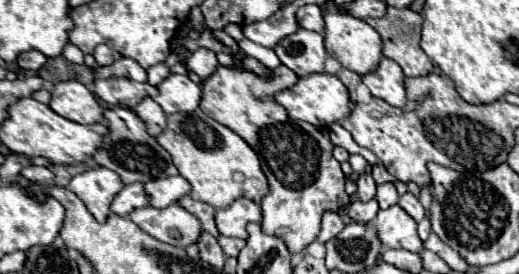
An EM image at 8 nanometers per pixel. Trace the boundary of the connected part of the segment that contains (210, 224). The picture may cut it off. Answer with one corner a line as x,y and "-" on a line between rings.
191,196
181,198
181,200
179,200
179,204
181,204
187,212
195,214
195,216
201,220
201,224
203,224
203,230
205,230
205,232
213,234
215,238
219,236
219,232
217,232
217,228
215,228
215,208
213,208
213,206
205,204
205,202
197,202
197,200
193,200

